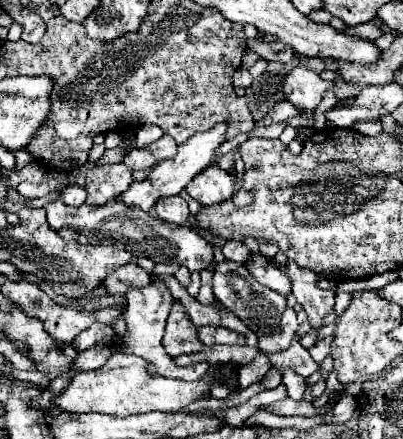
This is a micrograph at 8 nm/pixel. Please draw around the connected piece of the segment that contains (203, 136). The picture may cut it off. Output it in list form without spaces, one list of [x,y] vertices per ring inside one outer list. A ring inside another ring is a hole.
[[[218,123],[214,129],[210,131],[204,131],[204,133],[194,133],[186,143],[182,143],[178,147],[178,155],[168,159],[168,161],[160,161],[158,165],[154,165],[154,169],[150,171],[150,177],[146,181],[134,181],[134,185],[130,185],[130,189],[126,193],[122,193],[122,201],[126,205],[138,205],[142,211],[150,211],[156,201],[160,197],[172,197],[172,195],[178,195],[184,185],[196,175],[200,173],[202,169],[218,163],[218,147],[226,141],[226,129],[228,129],[228,123]]]

